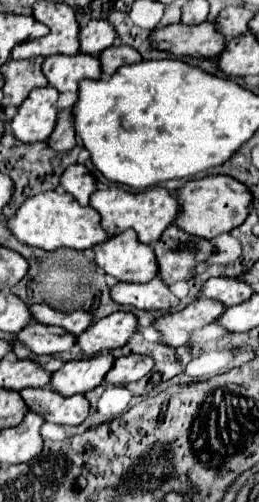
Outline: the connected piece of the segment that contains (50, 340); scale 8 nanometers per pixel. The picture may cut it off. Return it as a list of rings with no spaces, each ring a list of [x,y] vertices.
[[[30,322],[24,326],[16,338],[32,352],[32,354],[56,354],[70,350],[74,346],[74,338],[56,326],[38,326],[38,322]]]

